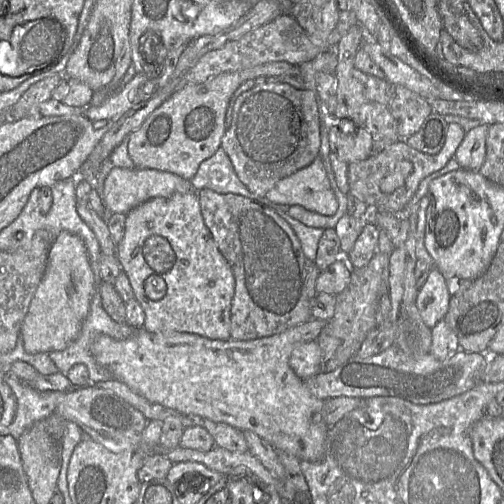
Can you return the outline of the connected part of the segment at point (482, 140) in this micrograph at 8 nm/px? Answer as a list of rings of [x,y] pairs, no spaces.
[[[481,124],[465,133],[455,152],[461,168],[479,171],[486,157],[486,139],[489,125]]]

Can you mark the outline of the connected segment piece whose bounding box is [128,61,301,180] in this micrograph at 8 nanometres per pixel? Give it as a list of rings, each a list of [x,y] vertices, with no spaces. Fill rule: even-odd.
[[[269,62],[235,72],[221,73],[203,83],[186,85],[156,108],[143,124],[129,134],[128,154],[134,168],[170,172],[191,180],[200,164],[221,145],[230,98],[245,81],[257,77],[301,76],[299,66]]]

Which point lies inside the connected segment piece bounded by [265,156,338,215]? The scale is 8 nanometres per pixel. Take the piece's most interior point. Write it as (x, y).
(309, 187)

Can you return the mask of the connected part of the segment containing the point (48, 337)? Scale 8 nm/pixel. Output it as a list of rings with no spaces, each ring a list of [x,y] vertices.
[[[63,231],[52,242],[46,269],[21,327],[24,350],[29,354],[66,349],[79,335],[94,295],[93,272],[83,241]]]

